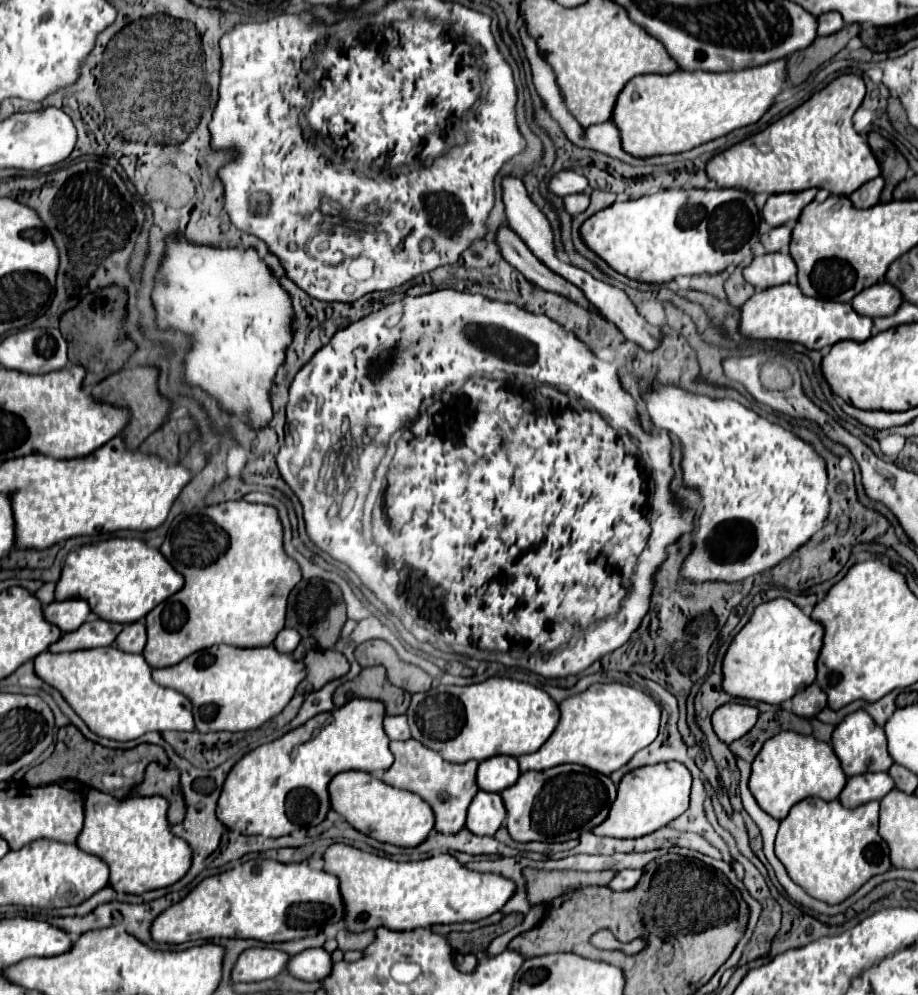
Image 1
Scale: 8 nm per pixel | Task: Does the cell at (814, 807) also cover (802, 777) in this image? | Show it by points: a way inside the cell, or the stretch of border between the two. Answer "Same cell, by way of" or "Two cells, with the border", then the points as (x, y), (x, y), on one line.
Two cells, with the border (781, 821), (788, 817), (790, 810), (798, 802), (806, 798), (817, 796), (827, 801), (838, 799)

